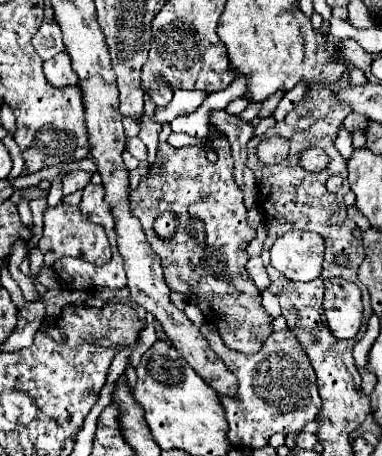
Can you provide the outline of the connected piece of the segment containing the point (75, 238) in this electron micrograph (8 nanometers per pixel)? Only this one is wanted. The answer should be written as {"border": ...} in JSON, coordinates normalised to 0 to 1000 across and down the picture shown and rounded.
{"border":[[[170,443],[113,465],[113,513],[102,526],[102,548],[118,561],[118,583],[139,583],[154,566],[170,561],[212,566],[254,583],[270,583],[275,575],[291,570],[291,539],[275,518],[275,504],[259,491],[243,491],[233,478],[223,478],[207,452],[186,452]]]}

